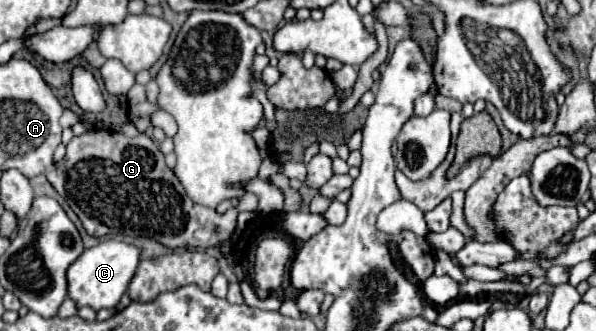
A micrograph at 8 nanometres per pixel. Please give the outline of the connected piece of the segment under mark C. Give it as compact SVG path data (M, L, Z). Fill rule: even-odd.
M103 241L91 249L85 249L75 263L69 265L69 299L77 307L91 307L93 311L111 309L127 291L127 283L133 277L139 263L139 249L121 241Z

